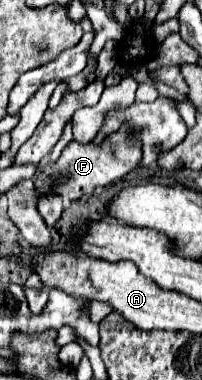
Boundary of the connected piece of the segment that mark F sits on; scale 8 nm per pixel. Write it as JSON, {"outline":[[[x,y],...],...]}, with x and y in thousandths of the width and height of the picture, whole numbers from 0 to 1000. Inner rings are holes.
{"outline":[[[559,347],[559,358],[520,368],[520,379],[480,379],[480,374],[411,379],[351,368],[302,400],[282,426],[213,432],[203,453],[173,463],[173,495],[193,516],[282,500],[332,526],[391,526],[411,511],[450,511],[480,489],[530,489],[559,474],[609,468],[688,432],[698,432],[698,389],[678,389],[678,379],[668,384],[639,379],[639,358],[619,358],[619,347]]]}

